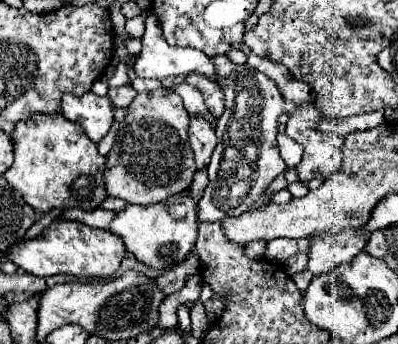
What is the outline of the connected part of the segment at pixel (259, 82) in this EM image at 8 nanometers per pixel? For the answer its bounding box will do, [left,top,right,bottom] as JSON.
[198,55,296,221]

